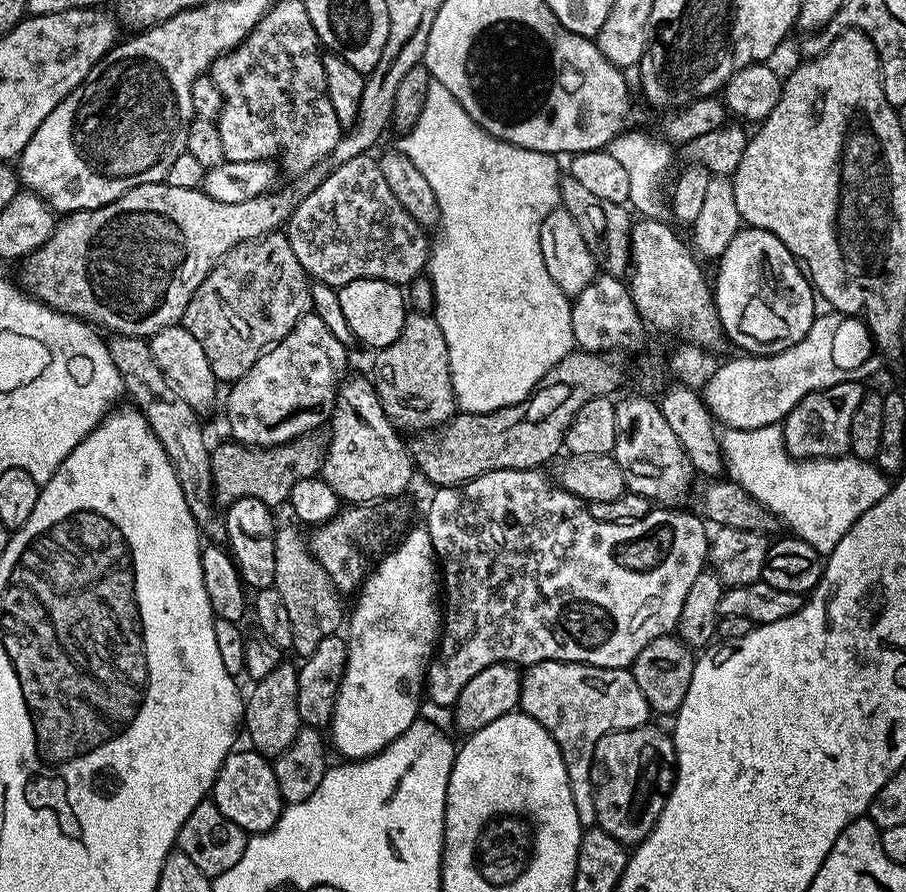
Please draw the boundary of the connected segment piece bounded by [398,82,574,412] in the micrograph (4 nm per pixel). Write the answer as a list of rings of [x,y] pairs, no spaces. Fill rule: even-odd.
[[[435,82],[429,83],[428,93],[424,96],[424,109],[420,112],[420,117],[416,120],[416,129],[398,144],[398,150],[422,170],[422,174],[430,182],[434,190],[434,198],[438,198],[438,210],[440,211],[440,222],[438,233],[440,237],[435,237],[434,243],[430,248],[428,266],[426,269],[427,279],[432,281],[432,295],[434,297],[434,315],[438,326],[442,326],[442,335],[446,337],[446,346],[450,354],[450,370],[452,371],[452,385],[460,412],[493,412],[499,408],[505,408],[511,404],[517,404],[525,400],[528,395],[535,392],[540,379],[551,370],[562,358],[566,358],[569,352],[573,351],[574,341],[572,338],[572,300],[562,290],[558,290],[558,285],[554,283],[554,278],[546,270],[546,262],[542,258],[542,246],[540,245],[540,231],[542,222],[546,222],[546,214],[550,214],[553,208],[560,207],[560,182],[562,171],[560,172],[559,159],[551,155],[530,150],[529,148],[518,148],[510,142],[500,140],[492,136],[484,129],[481,124],[474,122],[466,110],[446,90],[446,86]]]

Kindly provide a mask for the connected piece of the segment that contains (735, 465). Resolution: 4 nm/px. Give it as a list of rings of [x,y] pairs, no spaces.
[[[771,424],[754,430],[727,429],[720,436],[720,451],[727,475],[738,486],[754,497],[759,504],[769,508],[781,525],[789,528],[793,537],[814,546],[814,550],[827,554],[842,542],[842,538],[858,522],[858,518],[870,506],[878,503],[890,487],[890,480],[875,463],[860,460],[857,456],[845,454],[818,460],[798,460],[789,454],[784,445],[784,429],[780,424]]]

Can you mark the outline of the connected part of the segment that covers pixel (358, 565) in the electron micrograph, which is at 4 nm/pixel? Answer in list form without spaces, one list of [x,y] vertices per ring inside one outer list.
[[[396,498],[379,501],[373,505],[354,504],[341,507],[335,516],[324,524],[315,525],[307,537],[308,549],[318,558],[322,570],[330,574],[333,586],[341,594],[355,593],[364,583],[374,561],[383,556],[408,531],[408,508]]]

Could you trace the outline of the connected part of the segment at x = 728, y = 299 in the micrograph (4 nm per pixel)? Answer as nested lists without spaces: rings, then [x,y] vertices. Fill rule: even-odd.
[[[741,227],[715,268],[716,312],[725,337],[733,340],[741,353],[773,356],[797,344],[810,330],[818,315],[817,297],[796,255],[786,250],[774,234],[761,228]]]

